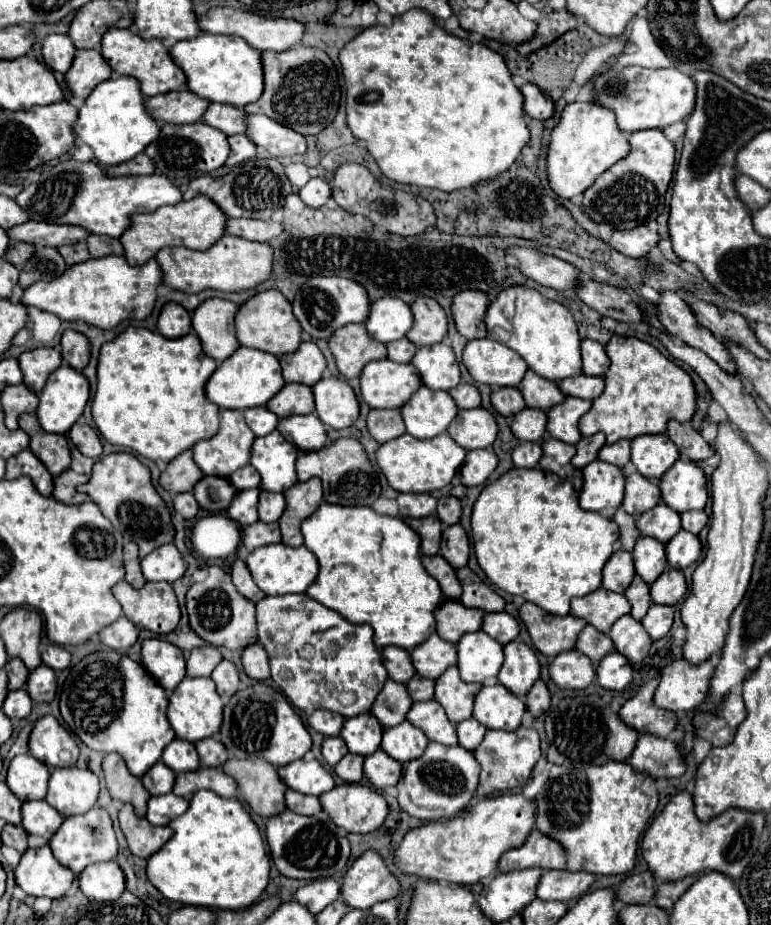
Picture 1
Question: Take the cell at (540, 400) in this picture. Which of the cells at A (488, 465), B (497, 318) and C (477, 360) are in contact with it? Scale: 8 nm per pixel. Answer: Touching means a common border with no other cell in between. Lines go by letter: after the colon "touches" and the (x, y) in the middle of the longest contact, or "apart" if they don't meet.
A: apart
B: touches (542, 376)
C: touches (522, 378)

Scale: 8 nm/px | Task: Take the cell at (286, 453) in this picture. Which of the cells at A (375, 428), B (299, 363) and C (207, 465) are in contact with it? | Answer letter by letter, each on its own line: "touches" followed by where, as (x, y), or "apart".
A: apart
B: apart
C: touches (251, 449)

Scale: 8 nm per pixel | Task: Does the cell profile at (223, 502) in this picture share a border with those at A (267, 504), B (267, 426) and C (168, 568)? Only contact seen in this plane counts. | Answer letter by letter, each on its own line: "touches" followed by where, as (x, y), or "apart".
A: apart
B: apart
C: apart

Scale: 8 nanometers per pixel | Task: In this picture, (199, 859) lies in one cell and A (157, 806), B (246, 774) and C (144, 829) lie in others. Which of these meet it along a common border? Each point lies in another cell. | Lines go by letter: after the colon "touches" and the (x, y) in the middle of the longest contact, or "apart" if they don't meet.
A: touches (181, 814)
B: touches (244, 803)
C: touches (165, 843)

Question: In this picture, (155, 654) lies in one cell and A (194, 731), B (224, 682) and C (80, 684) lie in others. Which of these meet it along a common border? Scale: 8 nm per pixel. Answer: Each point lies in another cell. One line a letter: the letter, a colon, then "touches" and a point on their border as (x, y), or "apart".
A: touches (177, 685)
B: apart
C: touches (154, 678)

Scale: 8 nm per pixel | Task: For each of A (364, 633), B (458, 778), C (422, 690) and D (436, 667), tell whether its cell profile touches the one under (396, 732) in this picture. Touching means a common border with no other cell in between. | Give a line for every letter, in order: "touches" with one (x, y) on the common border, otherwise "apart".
A: apart
B: touches (418, 756)
C: apart
D: apart

